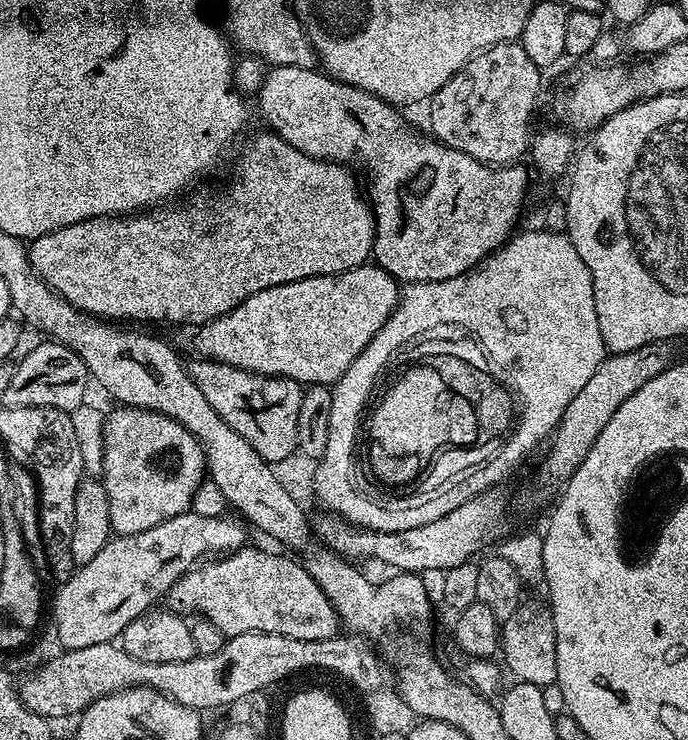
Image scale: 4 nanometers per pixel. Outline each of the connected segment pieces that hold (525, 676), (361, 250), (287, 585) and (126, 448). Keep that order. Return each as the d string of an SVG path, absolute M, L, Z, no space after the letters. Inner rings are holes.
M521 599L518 610L514 610L510 618L502 621L499 651L502 656L504 652L503 667L507 671L509 668L516 675L515 679L519 683L533 684L547 689L548 684L550 686L556 684L558 654L556 653L556 627L552 609L543 599L541 600Z
M264 130L244 148L240 161L236 164L236 177L228 184L228 189L213 200L200 200L197 204L188 204L185 208L164 208L144 210L139 214L117 214L115 216L95 216L82 222L74 222L70 226L62 226L50 234L35 237L27 245L28 261L37 276L48 283L53 292L62 300L69 300L72 307L87 312L89 316L107 318L112 322L132 322L128 320L165 320L168 324L192 324L199 326L209 324L237 308L246 298L266 290L270 286L278 286L286 282L298 282L311 276L337 276L351 268L358 268L369 263L372 256L372 243L376 237L376 217L373 216L369 201L362 188L356 185L349 169L343 164L331 160L319 160L307 156L302 150L290 146L281 136L271 130Z
M245 546L219 558L205 559L172 585L166 593L167 607L181 614L197 612L195 614L197 617L218 626L218 630L224 633L225 637L247 632L269 632L299 640L325 640L337 635L341 622L336 616L334 606L330 604L326 594L322 594L318 582L310 578L303 563L297 562L291 555L288 556L275 556L272 552Z
M116 406L104 421L104 489L110 498L110 522L116 536L133 536L150 530L193 507L192 497L206 480L204 448L171 416L152 412L148 408Z

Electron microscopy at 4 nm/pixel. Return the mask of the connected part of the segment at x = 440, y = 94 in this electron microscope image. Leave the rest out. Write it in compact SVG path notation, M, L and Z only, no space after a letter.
M503 40L501 44L481 48L427 101L428 116L432 119L431 135L447 148L470 154L470 158L481 160L483 164L507 166L523 161L532 146L532 115L535 114L536 103L540 100L540 76L541 68L530 62L526 50L522 50L516 40Z

